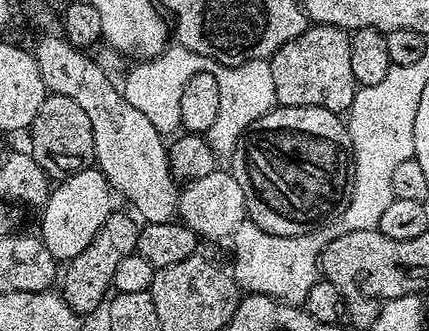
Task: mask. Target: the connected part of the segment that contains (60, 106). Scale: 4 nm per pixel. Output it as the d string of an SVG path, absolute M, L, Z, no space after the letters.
M48 94L47 99L41 101L41 109L37 109L37 117L33 117L29 128L30 135L29 153L49 177L73 175L94 164L93 125L85 109L81 109L81 105L73 101L73 97Z

